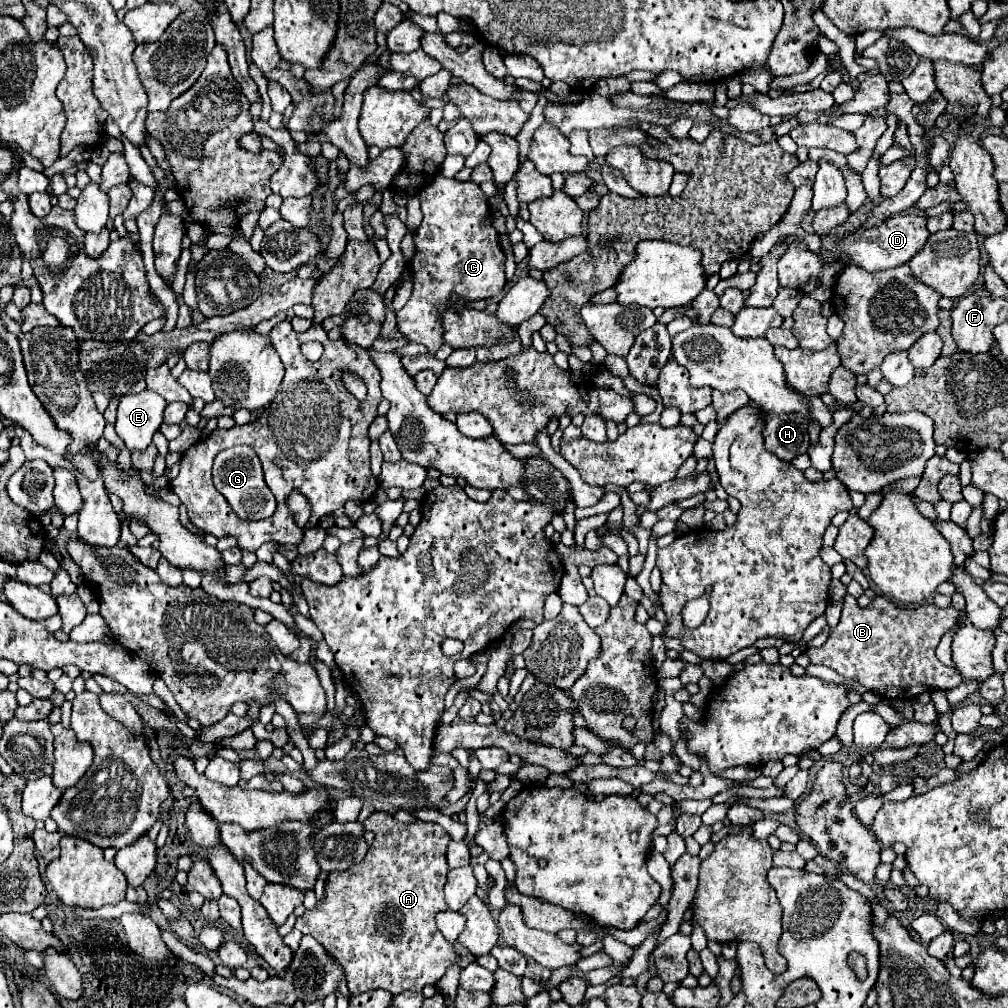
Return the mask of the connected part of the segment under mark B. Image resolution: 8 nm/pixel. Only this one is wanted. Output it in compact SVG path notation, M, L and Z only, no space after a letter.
M844 596L842 618L834 634L824 646L808 648L806 654L812 664L828 666L886 700L912 700L922 692L950 690L960 684L958 670L940 664L934 654L940 638L954 628L958 620L960 612L954 606L898 606L884 596L876 596L868 608L860 608L856 606L856 598Z

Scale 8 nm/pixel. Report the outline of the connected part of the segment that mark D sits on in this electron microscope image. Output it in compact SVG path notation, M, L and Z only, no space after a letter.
M904 214L904 216L890 216L880 228L858 228L852 236L844 238L838 244L838 254L850 254L854 264L860 264L868 272L878 272L878 270L888 270L896 268L904 262L908 262L928 240L930 232L926 230L926 218L924 216L914 216L914 214Z

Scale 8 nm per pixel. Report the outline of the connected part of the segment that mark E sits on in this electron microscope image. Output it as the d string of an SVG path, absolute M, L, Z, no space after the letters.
M152 390L122 396L116 410L116 434L130 450L148 448L162 424L164 408L164 398Z

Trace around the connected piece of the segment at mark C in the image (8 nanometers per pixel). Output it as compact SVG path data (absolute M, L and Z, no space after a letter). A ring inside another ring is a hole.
M438 174L420 192L420 202L424 220L414 232L416 252L408 262L412 274L412 296L398 312L396 326L408 342L424 344L434 356L444 344L442 312L446 308L460 312L474 300L486 300L500 294L506 286L506 256L500 248L498 234L492 228L488 198L478 184L458 182ZM452 294L458 296L458 302L452 300Z

